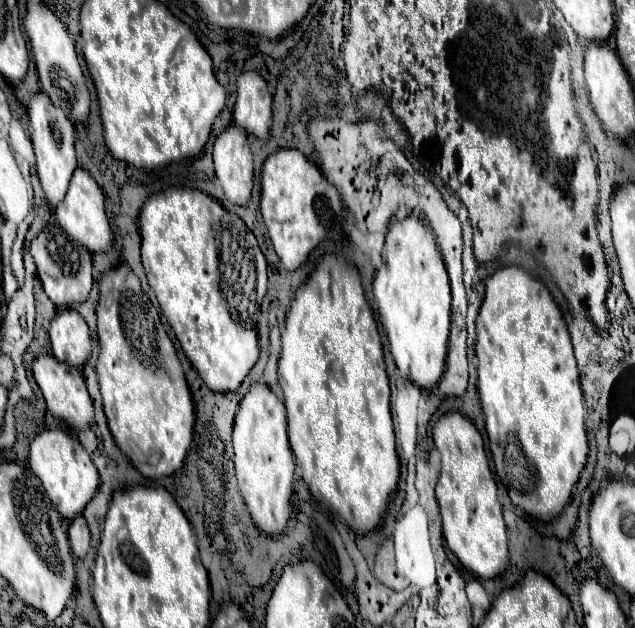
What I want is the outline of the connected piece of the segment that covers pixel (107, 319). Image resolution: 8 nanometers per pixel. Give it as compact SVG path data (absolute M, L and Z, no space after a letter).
M125 263L107 271L101 277L99 305L97 305L97 335L99 335L97 375L103 395L103 411L107 417L107 427L117 447L145 477L163 477L163 475L181 473L187 451L193 441L193 423L195 423L193 397L185 373L181 369L177 351L163 323L159 321L157 309L151 305L149 297L143 293L139 285L139 279L131 273L131 269Z

